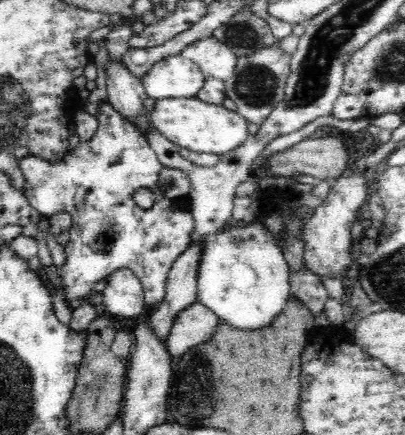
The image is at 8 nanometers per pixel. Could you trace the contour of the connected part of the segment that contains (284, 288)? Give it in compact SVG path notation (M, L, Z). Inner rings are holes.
M242 220L230 230L221 229L206 235L207 241L201 248L197 300L218 315L219 319L244 331L267 327L275 316L282 312L291 296L290 268L284 259L282 248L278 247L278 243L272 239L271 233L266 231L265 224L259 220Z

